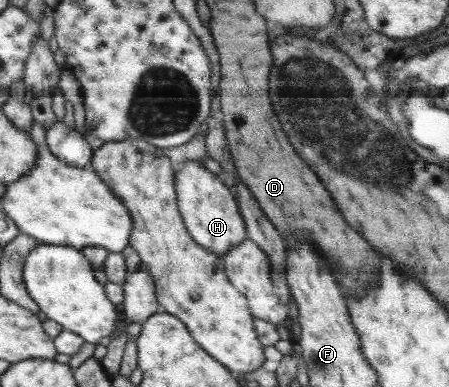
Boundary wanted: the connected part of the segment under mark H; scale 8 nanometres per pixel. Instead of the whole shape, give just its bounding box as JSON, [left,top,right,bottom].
[176,159,244,257]

